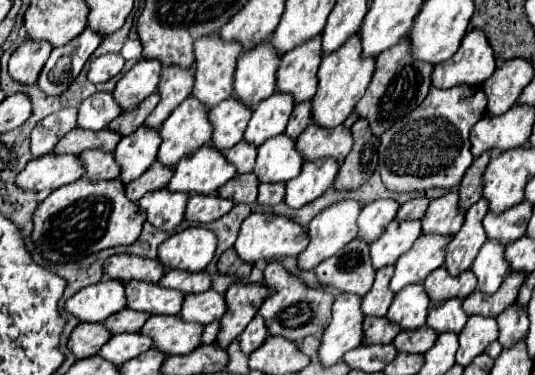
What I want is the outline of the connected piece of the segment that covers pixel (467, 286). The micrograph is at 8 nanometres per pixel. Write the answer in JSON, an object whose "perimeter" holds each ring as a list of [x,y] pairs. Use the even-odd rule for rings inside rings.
{"perimeter":[[[439,267],[431,275],[427,275],[423,285],[425,285],[431,301],[439,303],[439,301],[447,301],[451,297],[465,299],[469,293],[475,291],[477,281],[475,281],[475,275],[471,273],[471,269],[463,271],[461,277],[451,277],[445,267]]]}

